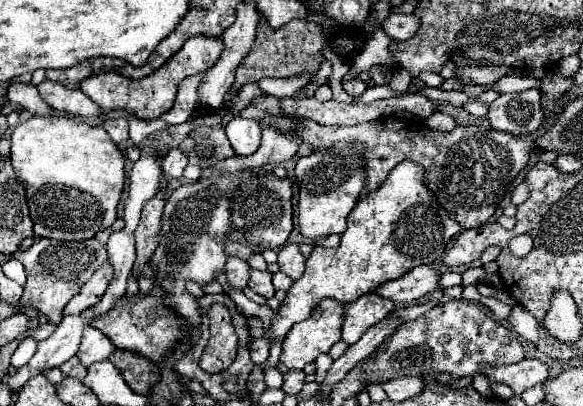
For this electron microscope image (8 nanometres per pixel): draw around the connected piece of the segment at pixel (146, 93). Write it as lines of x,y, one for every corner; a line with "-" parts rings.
194,36
194,38
188,38
188,42
160,70
156,70
154,74
150,74
142,80
132,80
132,78
126,78
126,76
120,76
114,72
106,72
106,74
92,76
92,78
84,80
80,84
80,90
86,96
90,96
92,100
96,100
96,104
100,108
104,108
104,112
126,110
128,114
132,114
136,118
154,120
172,108
178,84
188,76
194,76
198,72
206,72
208,66
212,66
212,62
216,62
220,58
220,52
222,52
220,38

